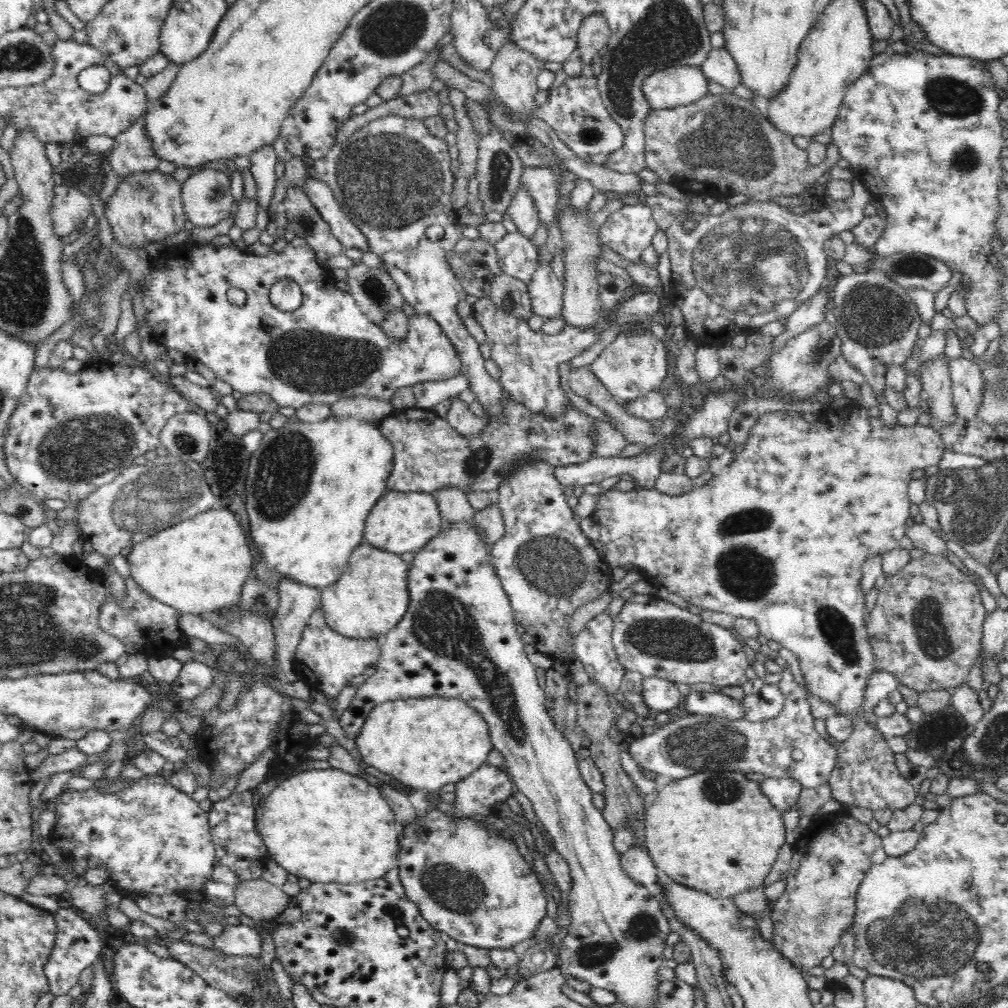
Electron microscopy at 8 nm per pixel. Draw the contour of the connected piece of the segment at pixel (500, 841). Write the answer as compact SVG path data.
M437 809L424 812L421 816L419 814L419 817L412 824L408 824L406 828L402 829L402 842L400 842L397 866L400 870L400 885L404 888L406 897L419 908L424 920L427 920L432 925L432 928L443 933L446 938L453 938L458 943L462 942L477 948L510 950L523 942L523 940L535 939L547 923L545 886L542 886L536 872L524 860L524 856L520 854L514 840L497 836L489 828L485 828L483 824L479 824L474 820L460 820L460 822L457 822L453 816L448 816L446 812Z

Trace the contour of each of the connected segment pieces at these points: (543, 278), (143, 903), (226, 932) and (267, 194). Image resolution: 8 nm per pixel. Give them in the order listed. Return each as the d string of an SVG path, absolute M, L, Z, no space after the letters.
M540 261L527 282L532 310L543 320L562 317L564 284L552 271L550 261Z
M168 894L168 896L140 896L134 900L140 909L152 916L170 920L178 926L183 926L188 932L204 932L203 926L186 917L186 906L190 901L183 894Z
M246 924L227 925L218 936L213 937L214 945L229 956L256 956L262 953L262 939L254 927Z
M264 146L255 150L249 156L251 162L251 172L257 184L257 204L259 208L268 209L272 204L272 196L276 192L276 150L273 146Z

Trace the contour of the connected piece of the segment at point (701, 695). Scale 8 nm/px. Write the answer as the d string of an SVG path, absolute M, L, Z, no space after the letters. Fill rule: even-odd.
M690 691L685 702L686 710L692 715L712 715L728 720L740 720L746 716L742 701L720 692Z

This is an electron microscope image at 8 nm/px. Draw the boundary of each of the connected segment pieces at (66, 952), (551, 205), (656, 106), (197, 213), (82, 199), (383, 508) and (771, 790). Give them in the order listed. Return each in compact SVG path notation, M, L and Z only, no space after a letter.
M66 900L53 913L57 924L55 946L48 960L44 964L44 973L48 977L49 992L55 996L67 995L70 988L74 988L81 972L96 965L100 960L103 947L101 934L90 925L89 921L72 911Z
M524 165L519 184L522 189L530 191L530 196L538 207L538 219L548 228L555 217L556 204L558 204L558 175L550 167Z
M678 66L653 72L644 79L642 90L654 110L669 109L692 104L708 93L707 76L699 66Z
M200 169L183 183L181 199L185 217L194 226L214 226L230 216L234 201L230 175L215 169Z
M64 184L55 185L55 195L49 212L54 234L68 236L85 222L90 213L92 205L87 192Z
M387 490L368 515L364 543L397 555L416 552L439 534L442 524L443 518L433 493Z
M768 777L760 782L760 789L783 814L796 805L802 792L802 783L790 777Z

